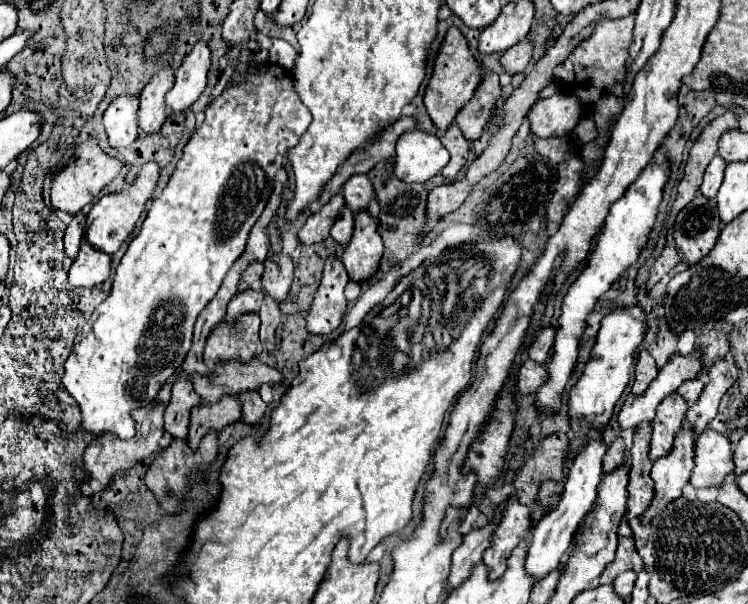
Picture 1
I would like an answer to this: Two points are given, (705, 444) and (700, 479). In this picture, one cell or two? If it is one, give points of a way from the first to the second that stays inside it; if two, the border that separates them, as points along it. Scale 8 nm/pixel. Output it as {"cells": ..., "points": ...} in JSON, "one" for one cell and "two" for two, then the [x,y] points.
{"cells":"one","points":[[704,463]]}

